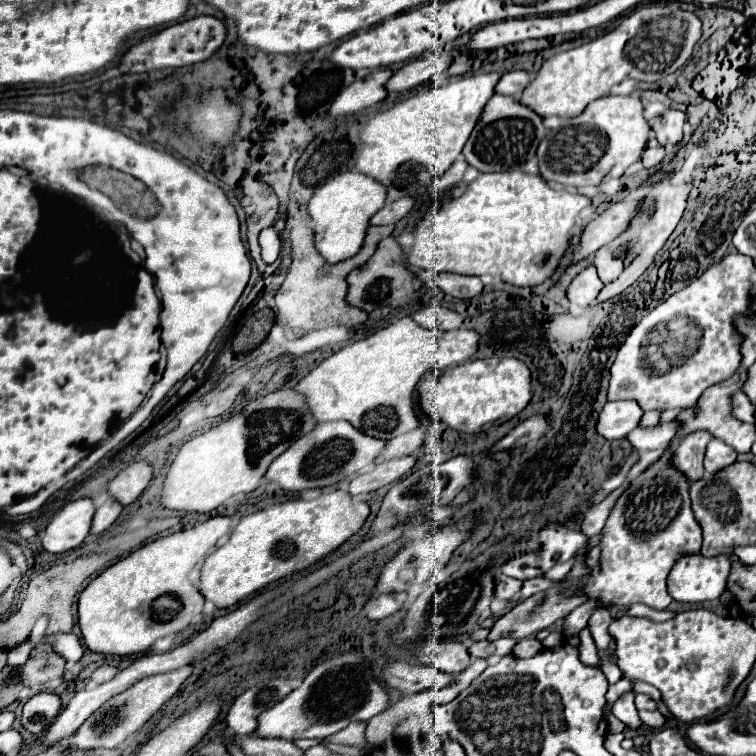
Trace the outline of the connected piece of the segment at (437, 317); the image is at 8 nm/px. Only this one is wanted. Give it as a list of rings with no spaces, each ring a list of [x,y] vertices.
[[[439,304],[419,308],[415,314],[411,314],[411,318],[425,328],[441,328],[441,330],[451,330],[463,324],[463,318],[457,312]]]

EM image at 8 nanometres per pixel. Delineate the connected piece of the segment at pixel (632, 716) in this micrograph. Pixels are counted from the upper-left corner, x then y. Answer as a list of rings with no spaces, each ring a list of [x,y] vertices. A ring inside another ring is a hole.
[[[633,694],[623,696],[623,698],[613,706],[613,714],[615,714],[627,728],[631,728],[631,730],[637,730],[637,728],[643,724],[641,718],[639,718],[639,714],[637,714],[637,708],[635,708],[635,704],[633,704]]]

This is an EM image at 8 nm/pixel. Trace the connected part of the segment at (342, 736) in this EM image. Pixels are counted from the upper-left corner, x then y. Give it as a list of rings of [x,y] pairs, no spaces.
[[[351,722],[347,728],[343,728],[341,732],[333,734],[333,736],[327,738],[327,740],[361,746],[365,752],[371,752],[371,750],[373,750],[373,746],[369,746],[367,740],[365,740],[365,722]]]

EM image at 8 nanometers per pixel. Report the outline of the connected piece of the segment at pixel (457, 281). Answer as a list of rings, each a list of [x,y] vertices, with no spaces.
[[[453,272],[437,274],[437,284],[445,294],[451,294],[453,298],[459,300],[473,298],[483,290],[483,282],[479,276],[461,276]]]

